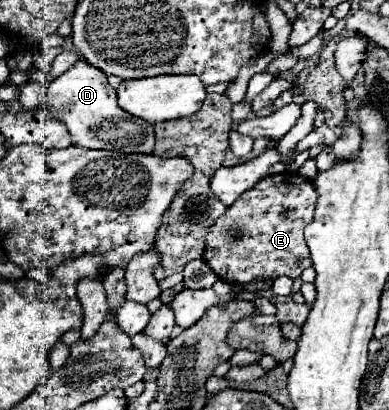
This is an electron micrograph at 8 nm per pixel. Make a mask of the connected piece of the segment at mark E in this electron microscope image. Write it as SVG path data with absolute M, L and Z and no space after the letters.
M289 171L267 175L253 189L245 191L239 201L215 221L205 239L203 259L219 279L231 285L273 281L281 275L297 279L307 267L311 267L303 229L313 221L315 203L317 193L307 177Z

